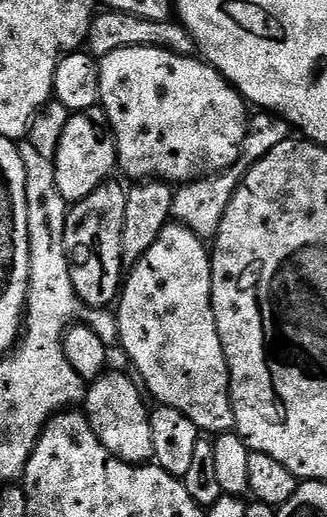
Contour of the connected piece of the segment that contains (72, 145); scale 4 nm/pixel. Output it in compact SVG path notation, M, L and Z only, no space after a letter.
M98 106L87 108L84 112L74 112L63 128L59 138L57 152L53 158L55 170L55 186L59 186L59 194L67 202L76 202L87 198L92 191L108 181L118 167L117 140L109 127L109 119L105 109Z

